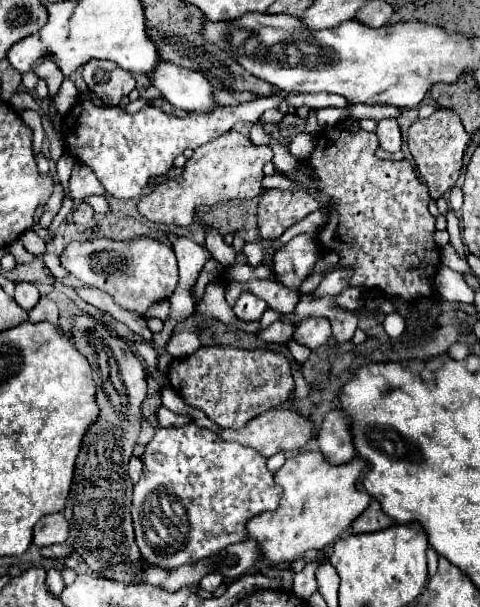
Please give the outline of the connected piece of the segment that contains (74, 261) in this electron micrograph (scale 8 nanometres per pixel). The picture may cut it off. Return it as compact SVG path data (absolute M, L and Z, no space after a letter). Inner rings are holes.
M136 236L124 242L110 238L72 242L60 254L60 262L86 286L110 294L120 308L140 316L144 316L152 304L168 300L174 294L180 278L172 246L150 236Z

